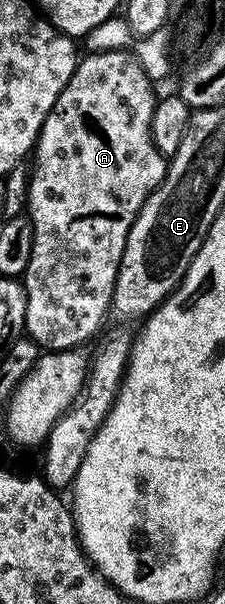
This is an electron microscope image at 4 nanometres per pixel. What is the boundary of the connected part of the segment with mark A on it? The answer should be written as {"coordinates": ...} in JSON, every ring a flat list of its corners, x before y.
{"coordinates":[[114,49,109,52,97,52,86,54,76,64,75,71,69,83,61,91,57,103,49,111,45,123,39,132,39,139,35,143,33,158,35,166,30,166,30,181,27,187,27,202,25,213,31,223,31,254,27,270,23,272,22,282,25,287,25,333,36,345,47,351,60,349,73,349,86,346,87,340,98,331,109,317,111,308,111,296,117,279,117,271,121,263,121,255,125,251,125,243,137,215,143,204,149,199,149,195,161,184,167,174,168,158,153,143,151,124,153,123,153,111,157,100,156,86,153,84,144,70,143,64,132,52,128,50]]}

